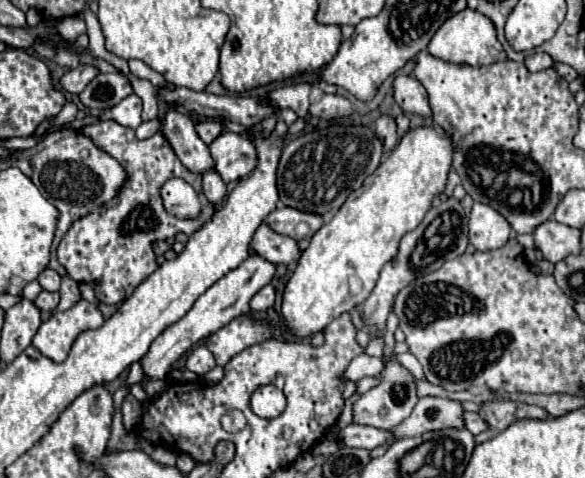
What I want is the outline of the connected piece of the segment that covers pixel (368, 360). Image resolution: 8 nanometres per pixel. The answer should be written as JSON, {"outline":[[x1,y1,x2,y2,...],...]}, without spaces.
{"outline":[[362,353,346,367,342,379,344,381,358,381,362,377,378,377,382,369,384,369,384,361,380,357,370,357,370,355]]}

